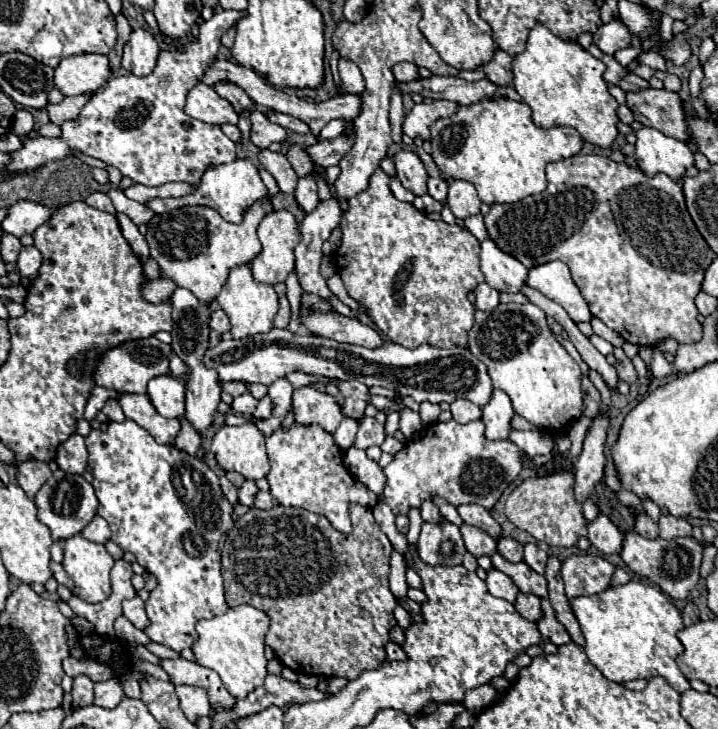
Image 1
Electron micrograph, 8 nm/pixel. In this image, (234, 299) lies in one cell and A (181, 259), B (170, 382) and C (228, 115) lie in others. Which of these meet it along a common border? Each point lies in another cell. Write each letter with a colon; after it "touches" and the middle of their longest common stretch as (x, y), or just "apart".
A: touches (226, 279)
B: apart
C: apart

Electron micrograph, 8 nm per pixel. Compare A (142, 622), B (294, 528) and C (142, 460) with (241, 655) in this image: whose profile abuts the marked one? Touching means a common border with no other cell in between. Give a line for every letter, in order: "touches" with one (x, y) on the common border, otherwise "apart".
A: apart
B: touches (257, 609)
C: touches (205, 618)

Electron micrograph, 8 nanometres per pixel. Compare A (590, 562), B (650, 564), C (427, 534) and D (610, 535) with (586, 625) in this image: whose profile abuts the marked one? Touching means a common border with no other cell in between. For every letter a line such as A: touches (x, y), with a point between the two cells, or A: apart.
A: touches (590, 595)
B: touches (663, 592)
C: apart
D: apart

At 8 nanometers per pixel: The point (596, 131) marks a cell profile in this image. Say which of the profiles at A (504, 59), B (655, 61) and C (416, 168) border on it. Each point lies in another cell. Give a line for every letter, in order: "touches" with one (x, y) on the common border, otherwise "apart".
A: touches (512, 70)
B: apart
C: apart

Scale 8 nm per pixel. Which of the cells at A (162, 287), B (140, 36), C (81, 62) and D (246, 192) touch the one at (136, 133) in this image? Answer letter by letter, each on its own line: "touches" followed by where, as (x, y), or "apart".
A: apart
B: touches (152, 68)
C: touches (102, 86)
D: touches (215, 164)

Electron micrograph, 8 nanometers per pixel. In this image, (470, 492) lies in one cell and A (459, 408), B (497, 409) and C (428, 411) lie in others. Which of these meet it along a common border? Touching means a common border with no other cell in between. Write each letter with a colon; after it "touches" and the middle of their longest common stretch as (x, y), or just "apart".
A: touches (465, 423)
B: touches (484, 434)
C: touches (432, 423)

